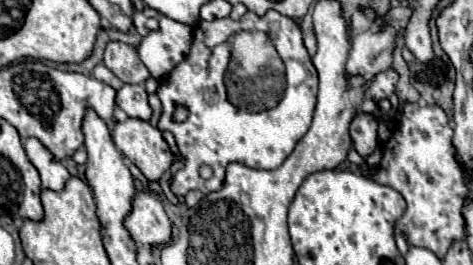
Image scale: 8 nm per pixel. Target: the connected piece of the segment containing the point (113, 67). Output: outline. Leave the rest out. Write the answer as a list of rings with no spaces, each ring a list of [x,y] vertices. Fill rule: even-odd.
[[[109,42],[105,48],[105,66],[127,84],[143,84],[151,74],[147,74],[147,66],[139,62],[135,48],[123,42]]]

